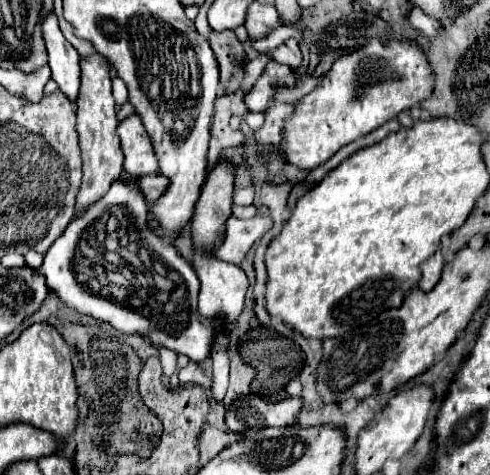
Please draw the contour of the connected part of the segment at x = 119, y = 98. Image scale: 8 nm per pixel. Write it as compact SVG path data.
M118 76L112 78L112 90L114 90L114 100L116 100L116 104L122 106L122 104L128 100L128 96L126 96L126 86L124 86L124 82L122 82Z

